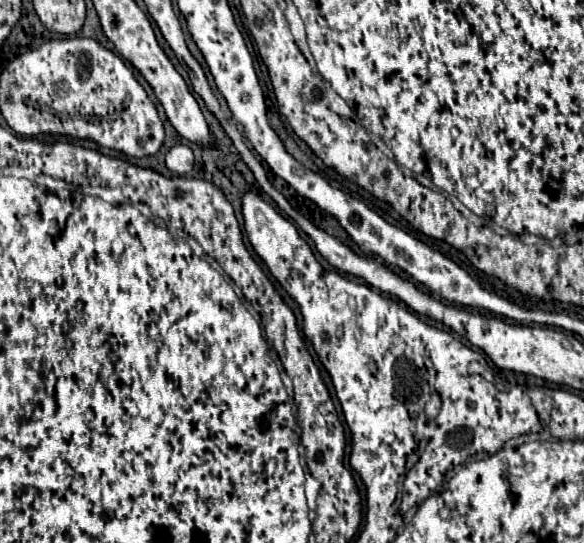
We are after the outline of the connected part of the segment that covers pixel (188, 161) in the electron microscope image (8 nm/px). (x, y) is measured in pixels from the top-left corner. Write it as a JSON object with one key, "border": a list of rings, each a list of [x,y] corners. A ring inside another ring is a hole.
{"border":[[[175,145],[165,157],[165,165],[175,175],[185,175],[193,169],[193,153],[187,145]]]}

